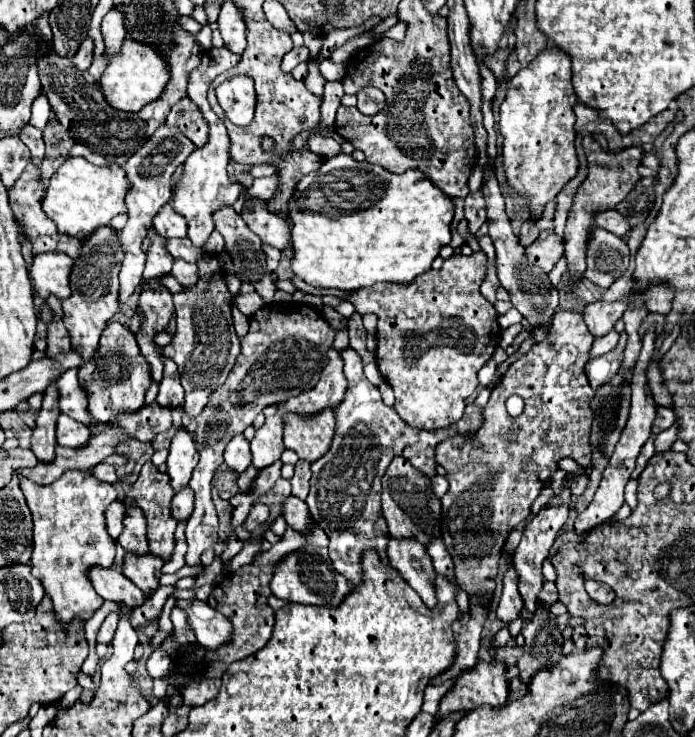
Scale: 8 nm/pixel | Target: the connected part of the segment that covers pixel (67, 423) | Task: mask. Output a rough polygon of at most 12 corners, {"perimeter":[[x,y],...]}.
{"perimeter":[[59,416],[57,442],[87,446],[91,430],[83,422]]}

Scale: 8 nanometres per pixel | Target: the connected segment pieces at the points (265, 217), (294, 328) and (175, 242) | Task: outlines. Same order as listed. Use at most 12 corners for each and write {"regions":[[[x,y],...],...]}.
{"regions":[[[265,202],[241,218],[263,244],[287,250],[291,226]],[[267,304],[199,418],[185,562],[217,544],[211,478],[269,404],[311,390],[337,330],[307,304]],[[171,238],[165,242],[173,258],[197,262],[203,254],[189,238]]]}

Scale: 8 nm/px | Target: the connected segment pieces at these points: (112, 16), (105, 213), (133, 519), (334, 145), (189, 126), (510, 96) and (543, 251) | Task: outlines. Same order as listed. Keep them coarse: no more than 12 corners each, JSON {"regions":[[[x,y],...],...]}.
{"regions":[[[111,10],[103,20],[107,58],[125,38],[123,12]],[[73,156],[53,174],[43,212],[89,236],[127,212],[121,166]],[[129,506],[117,542],[131,554],[147,554],[143,512]],[[313,135],[307,147],[325,158],[338,155],[341,145],[333,138]],[[189,100],[167,118],[197,148],[207,144],[207,120]],[[547,46],[507,82],[499,132],[539,218],[575,178],[571,58]],[[543,230],[525,250],[529,262],[551,272],[563,256],[563,240]]]}

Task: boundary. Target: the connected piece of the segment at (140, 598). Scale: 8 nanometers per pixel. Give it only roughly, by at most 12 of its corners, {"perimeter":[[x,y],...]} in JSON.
{"perimeter":[[91,568],[103,600],[141,606],[147,596],[115,568]]}

